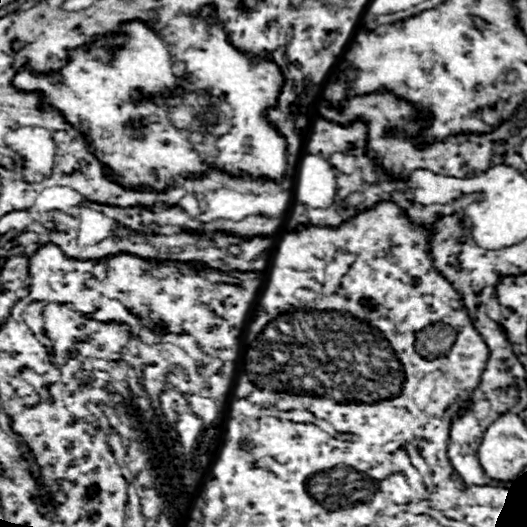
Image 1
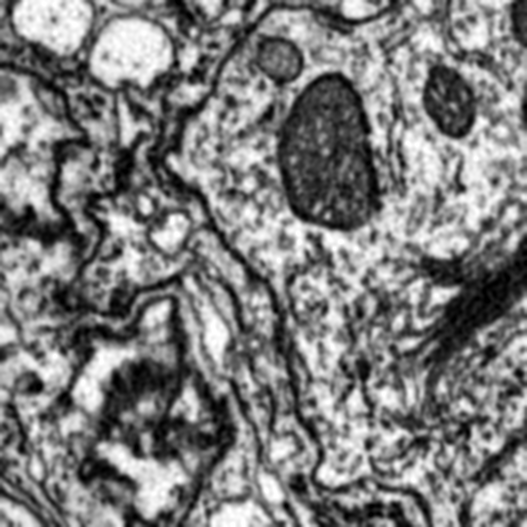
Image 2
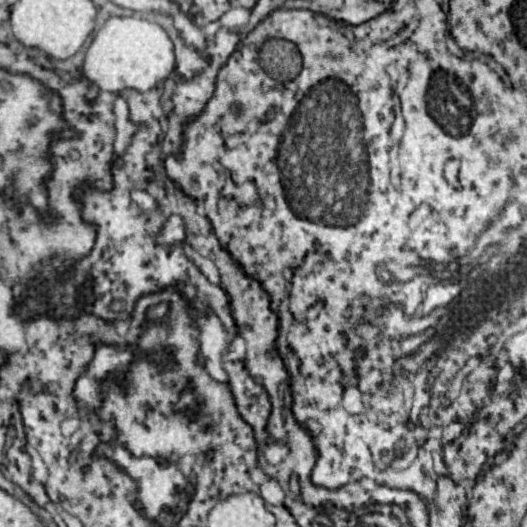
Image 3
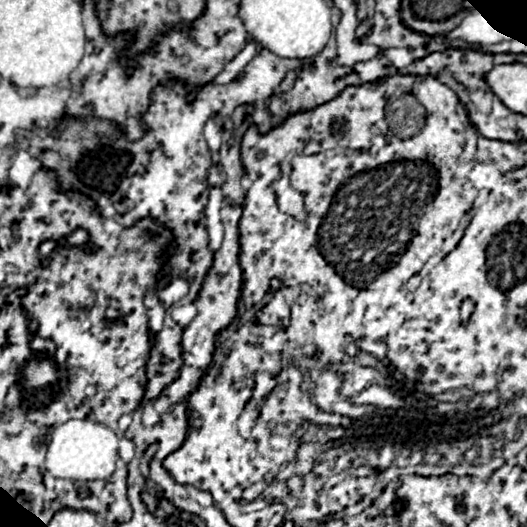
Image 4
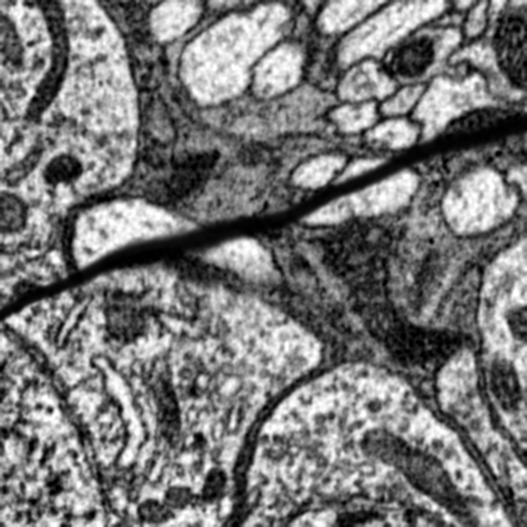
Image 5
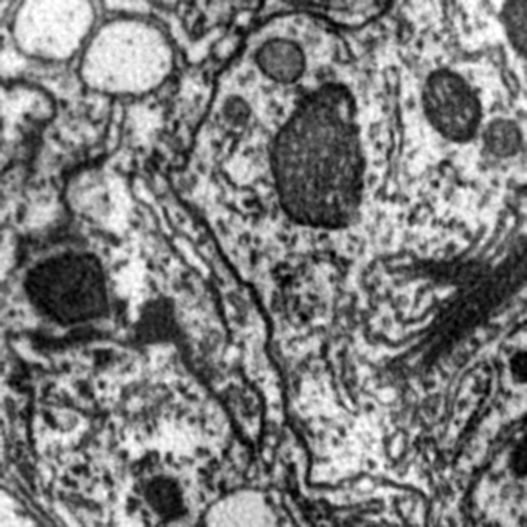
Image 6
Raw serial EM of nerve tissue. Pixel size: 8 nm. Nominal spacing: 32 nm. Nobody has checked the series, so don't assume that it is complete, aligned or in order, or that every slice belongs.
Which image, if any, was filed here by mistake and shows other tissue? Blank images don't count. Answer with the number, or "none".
5

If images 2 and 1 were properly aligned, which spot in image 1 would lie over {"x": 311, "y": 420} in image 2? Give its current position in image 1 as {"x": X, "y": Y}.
{"x": 109, "y": 259}

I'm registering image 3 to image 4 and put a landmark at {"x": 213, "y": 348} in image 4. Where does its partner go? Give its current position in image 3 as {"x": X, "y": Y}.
{"x": 277, "y": 361}

